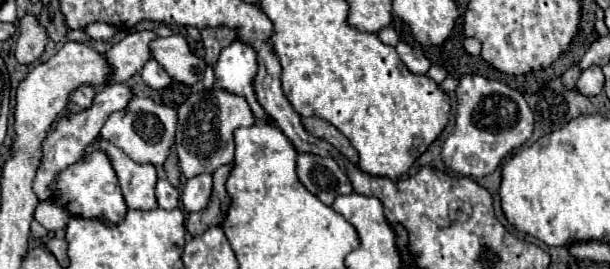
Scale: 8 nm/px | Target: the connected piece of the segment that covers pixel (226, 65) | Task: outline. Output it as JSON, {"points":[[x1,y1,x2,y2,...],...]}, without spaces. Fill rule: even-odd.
{"points":[[232,41,228,47,222,49,214,73,216,79,220,83,222,89,244,95,256,115,256,119,264,119,266,111,262,109,262,105,256,101,254,95,254,77,258,71,258,61,256,61,256,51,250,43,246,41]]}

